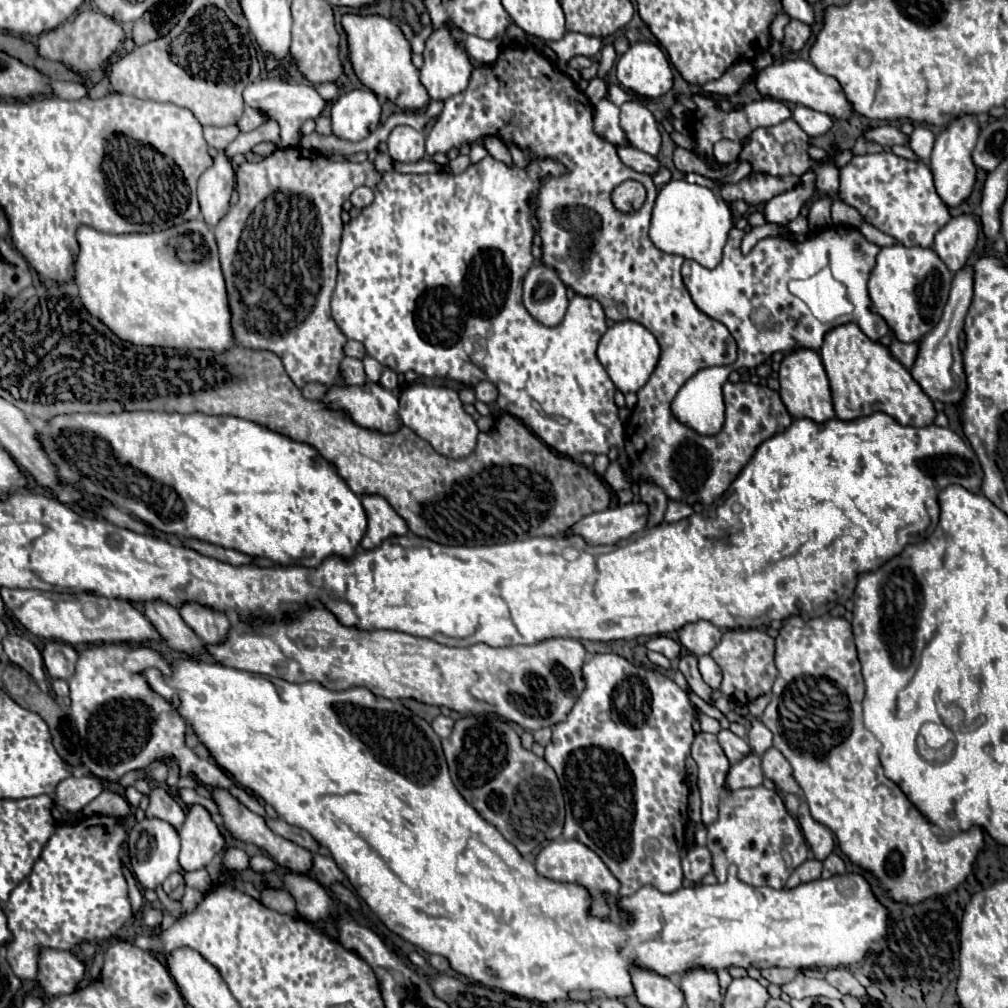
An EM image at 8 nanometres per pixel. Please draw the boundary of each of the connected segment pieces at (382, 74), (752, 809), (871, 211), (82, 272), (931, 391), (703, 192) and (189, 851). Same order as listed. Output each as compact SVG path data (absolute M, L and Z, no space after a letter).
M344 14L340 18L340 24L348 38L348 60L352 64L352 70L366 88L406 110L418 110L430 102L426 88L418 78L418 70L410 60L410 42L398 24L378 14Z
M762 784L722 796L720 818L708 826L708 850L712 852L718 882L726 882L728 868L736 866L736 876L742 882L770 888L784 888L794 866L808 858L808 844L798 822L788 814L778 792Z
M892 152L854 156L842 166L838 198L856 208L864 222L894 236L902 246L930 248L934 234L950 220L948 206L934 188L930 166L924 160L906 160Z
M188 220L164 232L132 232L132 234L106 234L90 226L76 230L80 246L74 278L78 298L84 308L106 324L120 340L136 346L162 346L162 348L212 348L226 350L234 346L230 334L230 310L226 310L226 284L222 278L218 248L212 228L202 220Z
M962 268L960 272L956 272L952 290L950 290L950 298L944 306L944 314L942 314L938 326L932 332L928 332L924 336L924 340L920 342L918 358L910 370L912 378L922 386L922 390L932 400L940 400L944 404L954 404L954 406L960 406L960 402L964 400L964 394L966 394L966 374L964 374L964 366L962 366L962 352L958 348L958 334L964 326L966 310L972 302L972 284L974 284L972 268Z
M670 180L656 196L650 220L650 240L662 252L678 254L706 268L714 268L722 260L722 246L726 244L730 228L732 214L720 194L698 184L688 184L686 180Z
M192 806L180 828L182 848L178 864L184 872L206 868L216 854L224 850L224 838L210 814L202 806Z

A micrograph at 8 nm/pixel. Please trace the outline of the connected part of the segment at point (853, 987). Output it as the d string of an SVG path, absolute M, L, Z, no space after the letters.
M834 968L826 972L826 980L838 988L842 994L852 994L852 996L866 996L864 986L846 970L846 968Z

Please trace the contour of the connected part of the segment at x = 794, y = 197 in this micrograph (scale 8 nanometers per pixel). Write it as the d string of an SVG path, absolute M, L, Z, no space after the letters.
M808 170L800 176L800 182L792 190L778 194L764 204L766 220L776 224L788 224L800 214L800 208L814 196L814 192L816 192L816 174Z

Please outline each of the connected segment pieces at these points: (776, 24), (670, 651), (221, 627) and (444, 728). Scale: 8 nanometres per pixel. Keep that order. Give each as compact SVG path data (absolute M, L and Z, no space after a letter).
M778 13L771 23L770 33L772 38L778 42L782 42L784 38L784 27L789 22L790 17L787 14Z
M654 636L644 644L648 650L664 654L668 660L676 662L680 658L680 644L670 636Z
M184 602L178 612L186 626L192 628L204 642L222 642L222 634L226 634L230 626L228 618L220 610L202 606L198 602Z
M440 714L440 716L436 716L436 718L432 720L432 728L434 728L434 732L436 732L440 738L446 738L446 736L450 734L450 730L454 728L454 720Z

